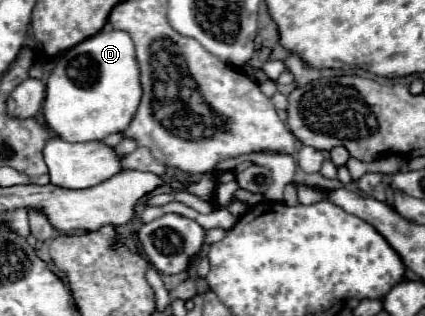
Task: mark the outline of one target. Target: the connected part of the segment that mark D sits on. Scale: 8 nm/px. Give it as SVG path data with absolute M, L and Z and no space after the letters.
M122 30L98 32L94 38L66 50L46 84L44 118L66 142L104 140L114 132L124 132L140 104L140 72L132 38Z

